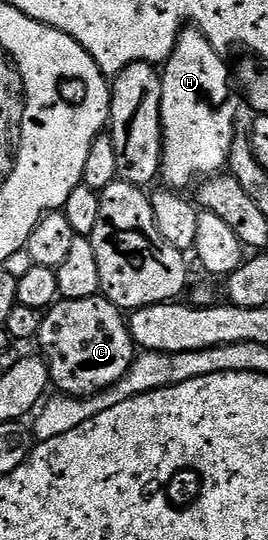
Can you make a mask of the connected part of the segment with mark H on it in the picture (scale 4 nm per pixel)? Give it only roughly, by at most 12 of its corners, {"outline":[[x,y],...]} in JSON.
{"outline":[[197,26],[163,63],[162,178],[229,165],[242,98]]}

